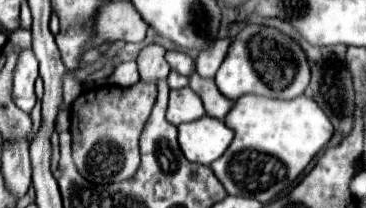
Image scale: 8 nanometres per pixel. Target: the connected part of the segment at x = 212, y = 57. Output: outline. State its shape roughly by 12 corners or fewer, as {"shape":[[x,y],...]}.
{"shape":[[217,40],[195,60],[197,74],[213,78],[231,40]]}

